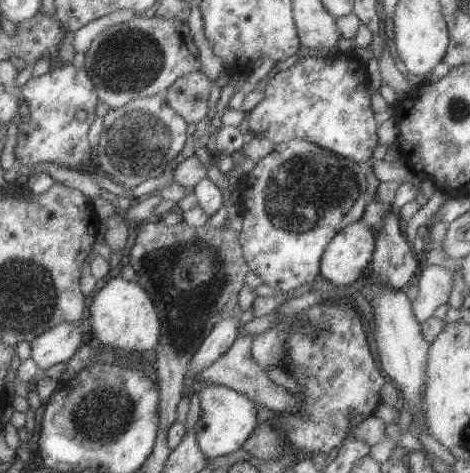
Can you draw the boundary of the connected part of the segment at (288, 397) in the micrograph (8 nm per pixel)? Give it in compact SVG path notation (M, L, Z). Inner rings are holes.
M238 330L232 345L216 361L213 361L206 369L197 374L197 379L208 381L212 386L224 386L228 389L244 394L255 404L263 405L272 412L297 412L299 408L295 403L293 395L282 386L274 384L268 379L263 369L259 367L257 361L251 356L251 343L253 335Z

